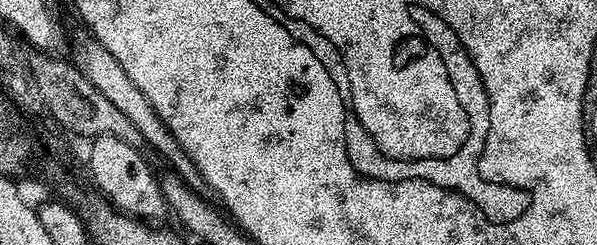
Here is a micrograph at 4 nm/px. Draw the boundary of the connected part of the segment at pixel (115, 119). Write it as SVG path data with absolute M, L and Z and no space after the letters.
M42 52L29 55L26 58L28 70L42 92L45 111L49 115L52 113L52 122L57 127L68 132L73 130L85 140L96 138L99 134L113 134L118 136L118 140L130 144L130 148L138 151L145 149L142 132L138 132L137 126L123 112L118 112L118 108L114 108L114 104L110 104L110 100L106 100L106 96L102 96L102 92L98 92L98 88L94 88L94 84L90 84L90 80L86 80L86 76L82 76L82 72L78 72L71 61L62 62Z

